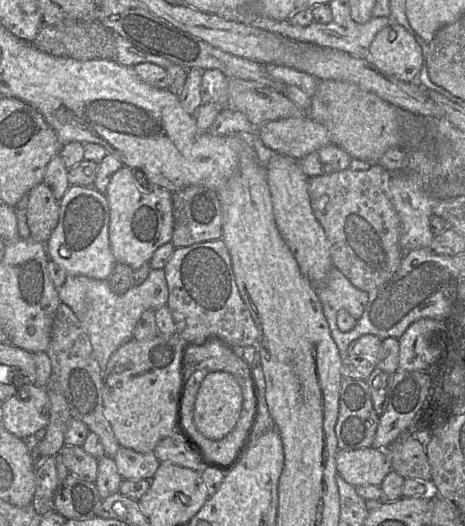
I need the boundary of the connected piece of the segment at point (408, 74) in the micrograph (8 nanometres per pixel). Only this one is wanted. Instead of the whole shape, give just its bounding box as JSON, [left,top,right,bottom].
[369,23,422,82]

